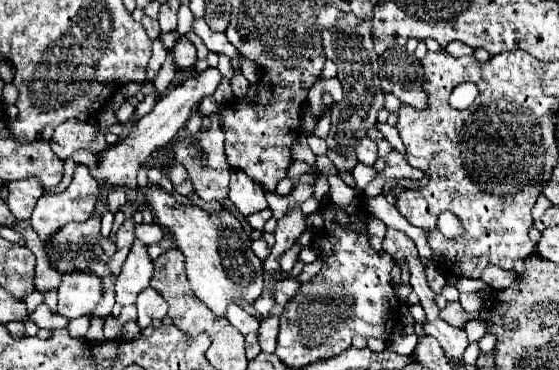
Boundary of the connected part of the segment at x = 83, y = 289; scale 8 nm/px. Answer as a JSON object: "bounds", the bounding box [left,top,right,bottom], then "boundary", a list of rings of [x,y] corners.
{"bounds":[58,271,102,319],"boundary":[[[70,271],[58,287],[58,315],[68,319],[82,317],[94,311],[102,299],[102,283],[94,273]]]}

